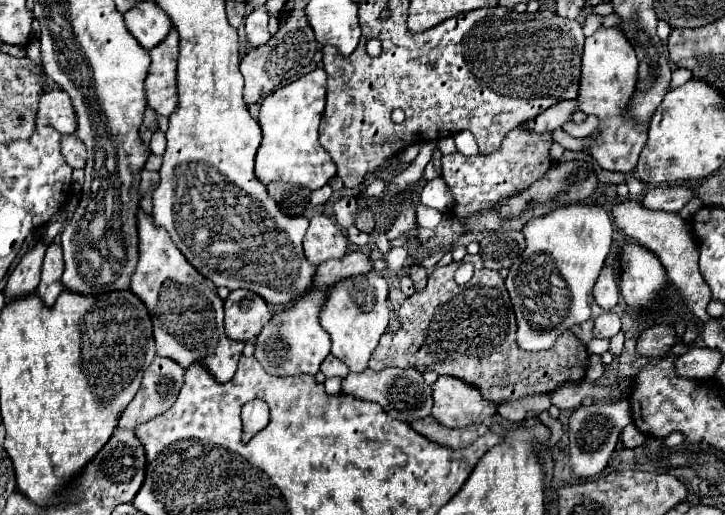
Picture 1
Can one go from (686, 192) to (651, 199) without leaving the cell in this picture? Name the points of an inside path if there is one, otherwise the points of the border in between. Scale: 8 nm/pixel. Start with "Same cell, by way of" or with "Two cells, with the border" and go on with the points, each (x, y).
Same cell, by way of (668, 195)

